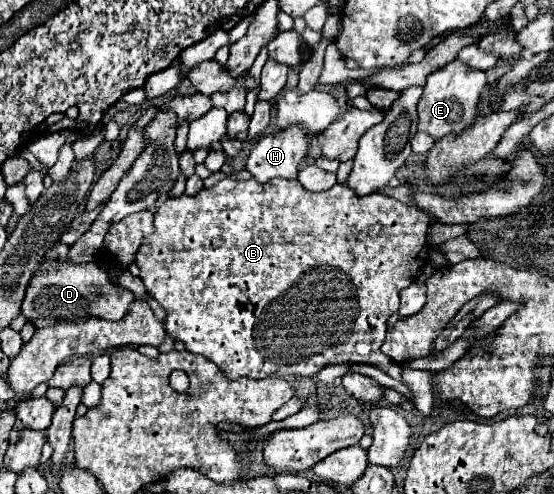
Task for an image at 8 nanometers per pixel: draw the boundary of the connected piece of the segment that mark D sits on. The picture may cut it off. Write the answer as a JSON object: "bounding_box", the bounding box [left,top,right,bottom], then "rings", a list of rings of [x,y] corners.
{"bounding_box":[22,258,134,328],"rings":[[[44,258],[38,270],[32,274],[22,302],[22,314],[36,326],[46,328],[70,320],[88,320],[90,316],[106,316],[106,320],[122,320],[126,306],[134,294],[126,288],[114,292],[110,280],[102,268],[94,262],[86,264],[68,264],[66,260],[48,260]]]}

